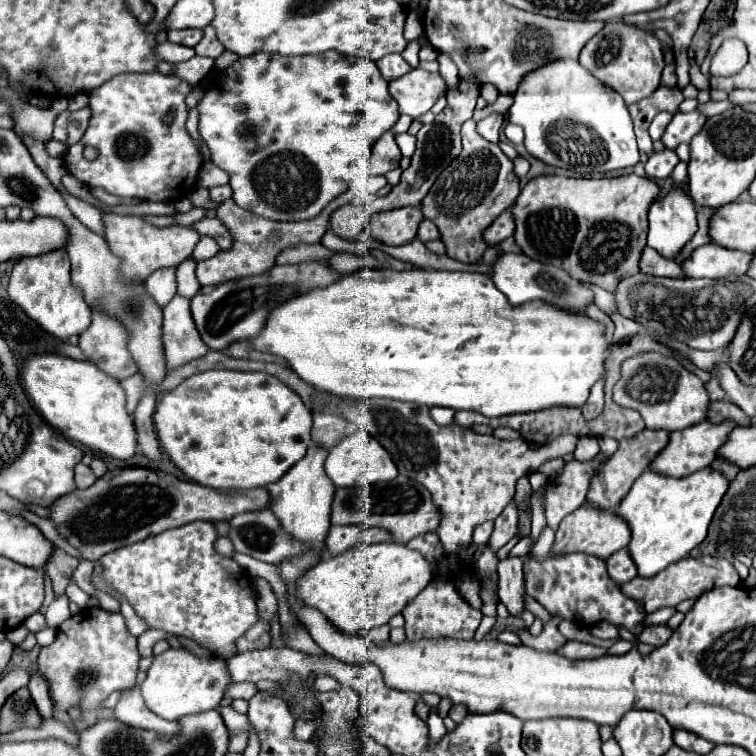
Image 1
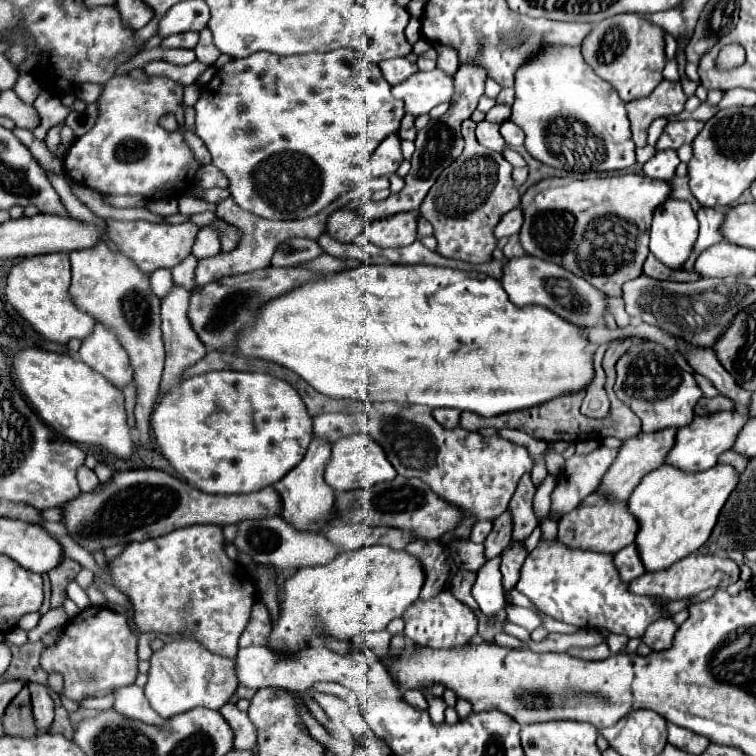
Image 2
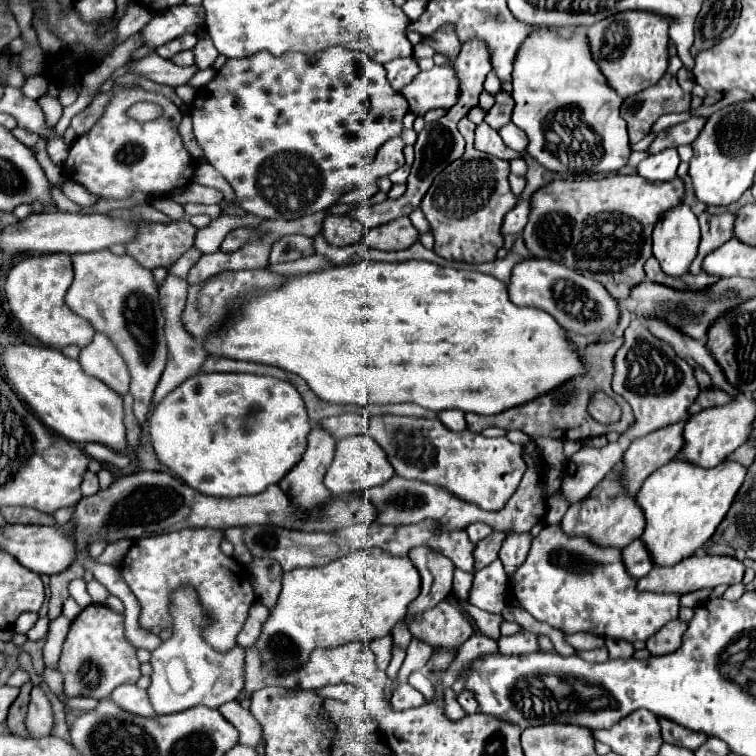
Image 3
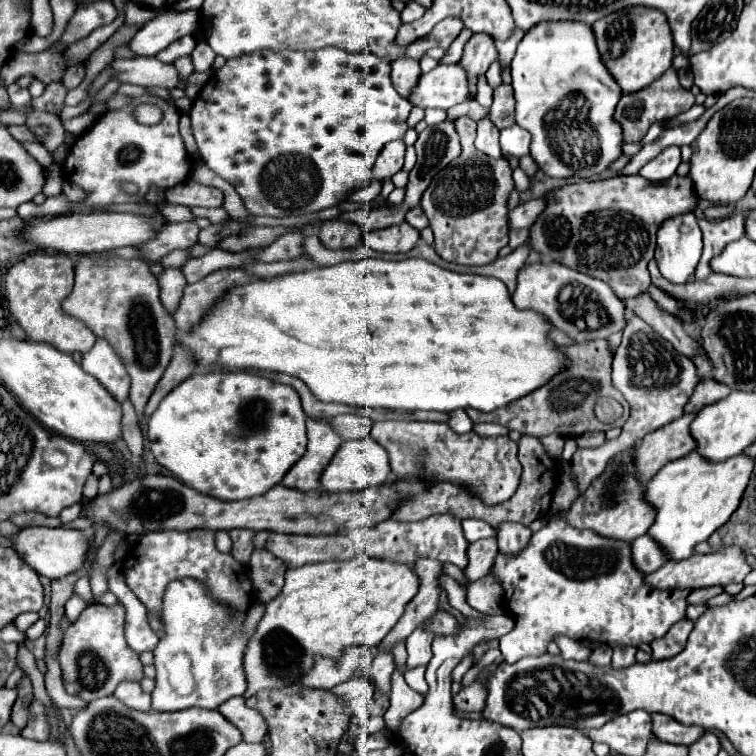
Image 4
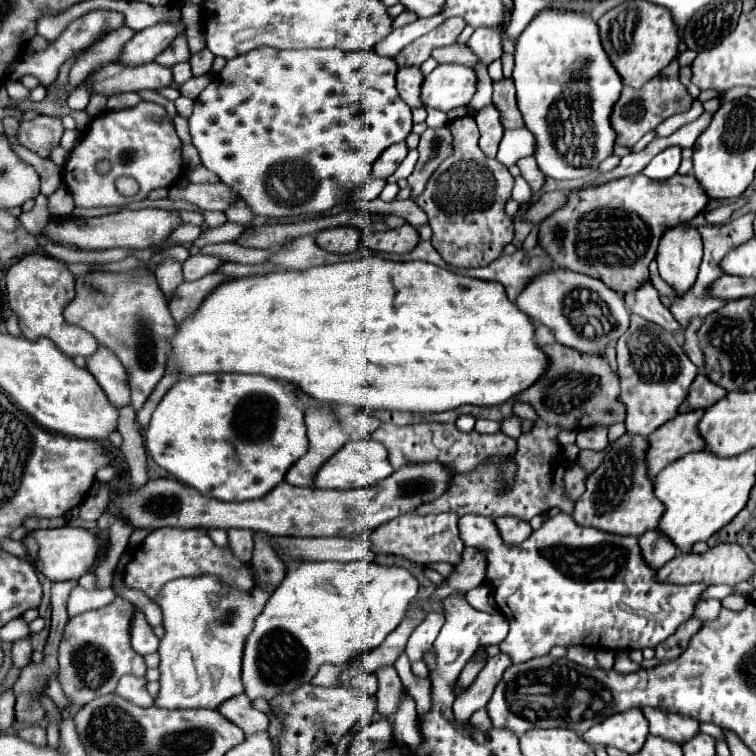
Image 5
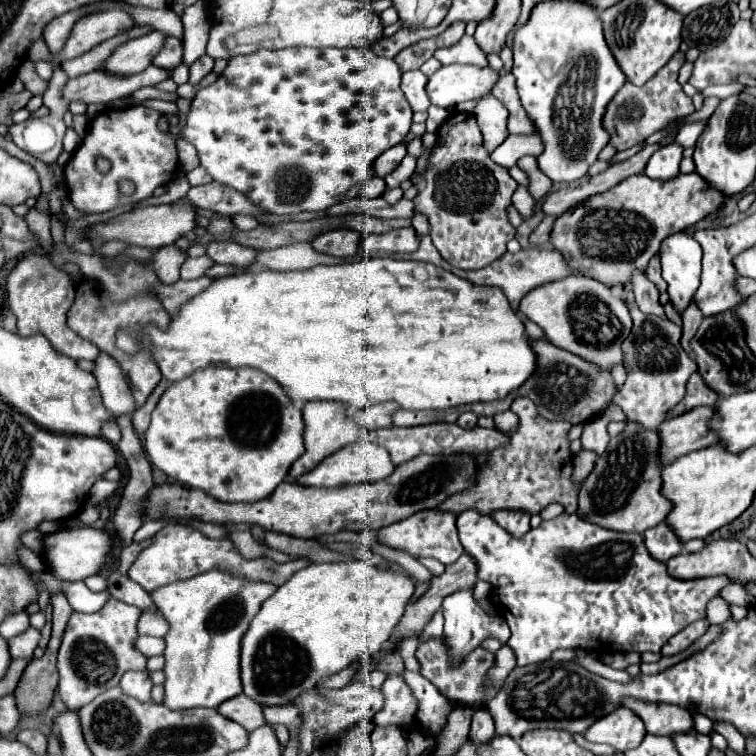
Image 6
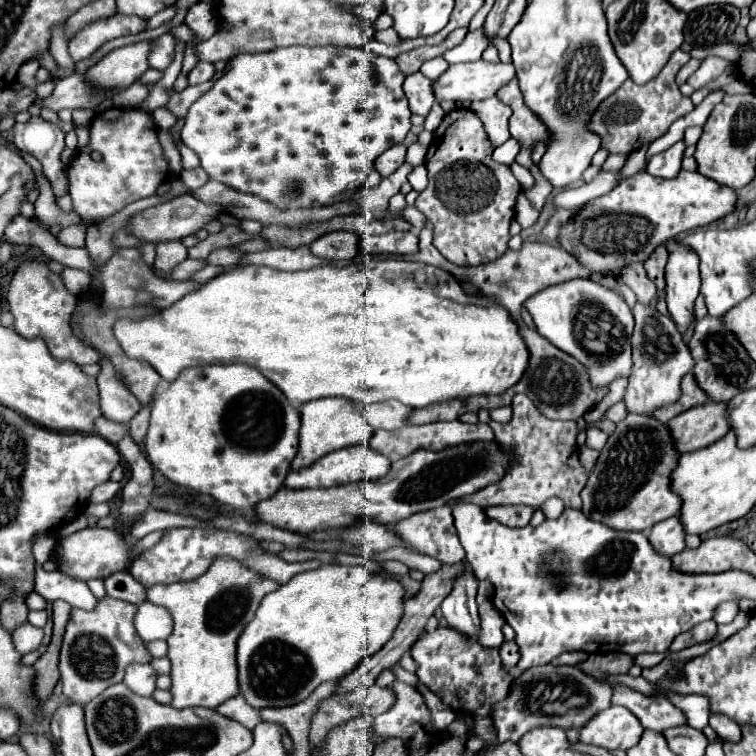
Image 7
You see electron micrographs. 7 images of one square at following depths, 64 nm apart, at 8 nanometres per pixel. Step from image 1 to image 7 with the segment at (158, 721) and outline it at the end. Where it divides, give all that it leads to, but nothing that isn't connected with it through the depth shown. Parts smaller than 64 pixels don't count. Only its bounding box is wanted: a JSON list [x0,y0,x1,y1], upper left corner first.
[124,664,158,696]

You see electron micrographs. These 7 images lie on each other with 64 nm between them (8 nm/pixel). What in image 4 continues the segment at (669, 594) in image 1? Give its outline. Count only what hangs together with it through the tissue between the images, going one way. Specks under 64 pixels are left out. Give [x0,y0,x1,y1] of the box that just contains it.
[646,546,752,588]

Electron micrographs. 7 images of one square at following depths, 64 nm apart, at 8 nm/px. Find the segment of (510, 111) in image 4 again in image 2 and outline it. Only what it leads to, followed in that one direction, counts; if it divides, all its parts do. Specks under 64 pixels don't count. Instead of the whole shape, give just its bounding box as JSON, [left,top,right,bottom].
[486,104,510,124]

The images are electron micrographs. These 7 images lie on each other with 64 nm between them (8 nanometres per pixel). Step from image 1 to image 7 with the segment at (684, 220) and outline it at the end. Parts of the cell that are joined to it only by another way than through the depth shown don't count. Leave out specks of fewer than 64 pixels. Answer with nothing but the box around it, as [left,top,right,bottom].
[666,240,700,334]

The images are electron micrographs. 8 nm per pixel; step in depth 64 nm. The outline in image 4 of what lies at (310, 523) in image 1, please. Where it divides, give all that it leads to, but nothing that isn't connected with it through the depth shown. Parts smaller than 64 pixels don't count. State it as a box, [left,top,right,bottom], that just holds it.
[282,420,344,490]

